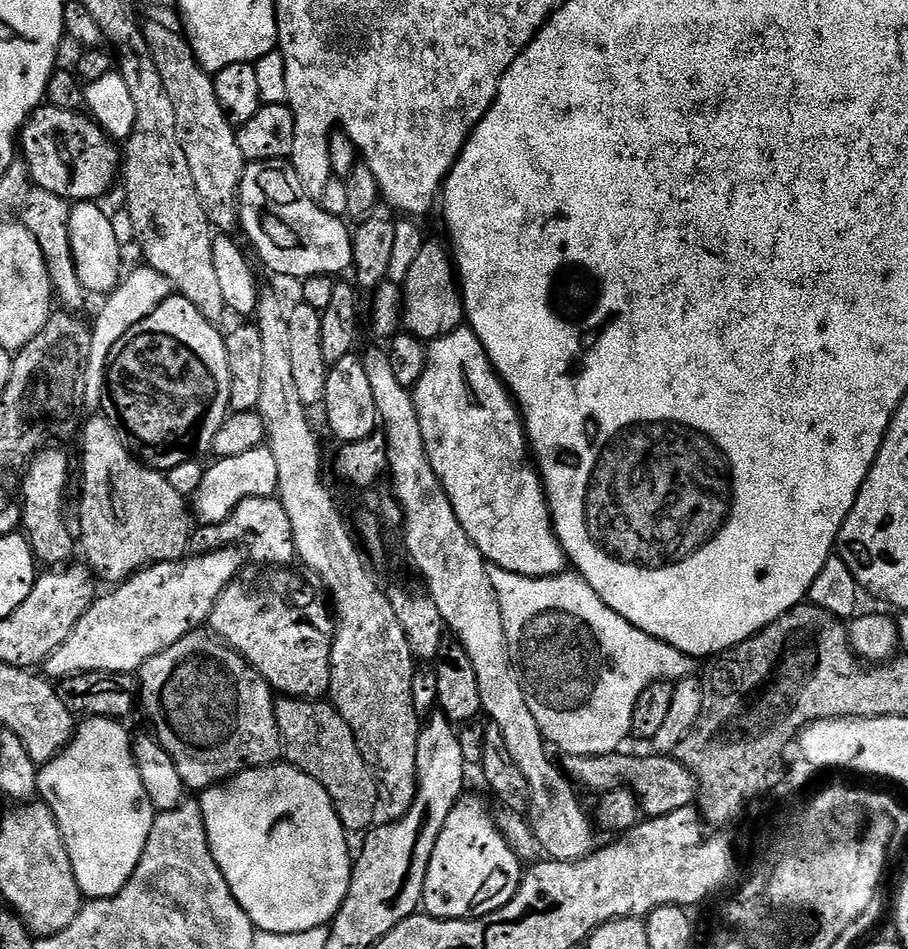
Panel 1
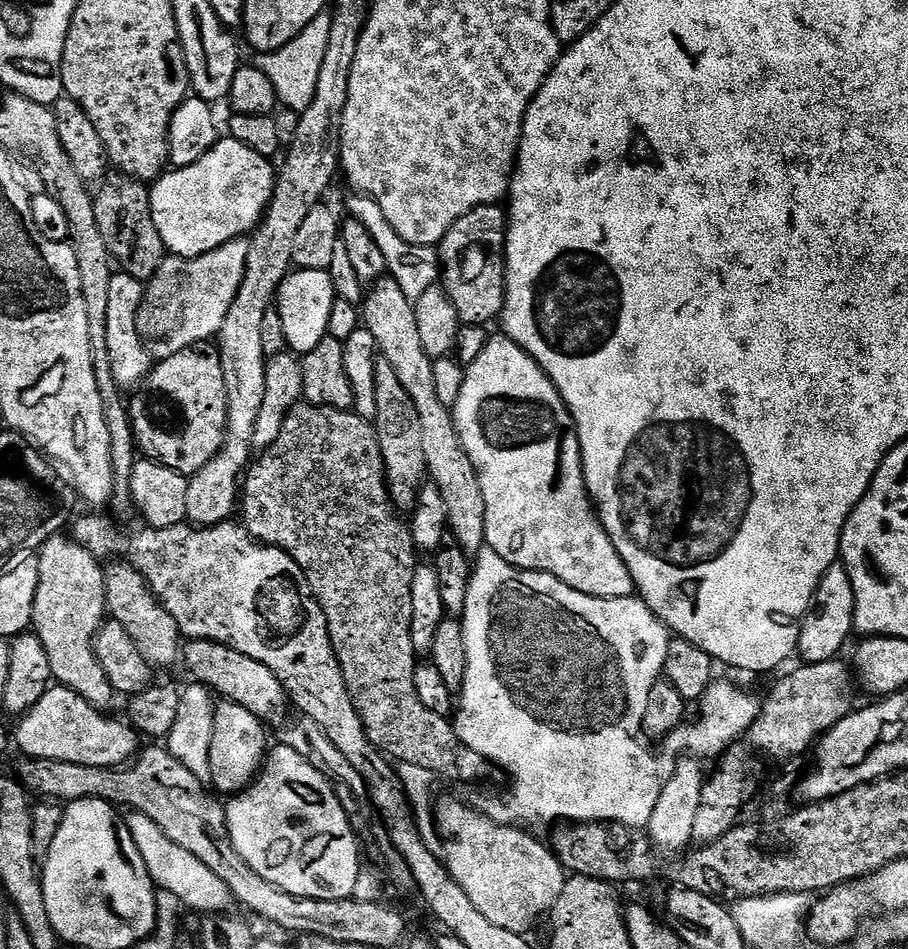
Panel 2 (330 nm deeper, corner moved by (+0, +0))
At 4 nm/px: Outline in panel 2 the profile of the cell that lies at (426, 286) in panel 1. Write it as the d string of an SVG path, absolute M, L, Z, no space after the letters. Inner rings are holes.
M484 204L480 208L470 210L442 237L438 245L440 254L440 280L444 293L454 302L454 310L458 310L461 325L491 325L491 320L504 311L504 242L508 234L508 218L503 207Z

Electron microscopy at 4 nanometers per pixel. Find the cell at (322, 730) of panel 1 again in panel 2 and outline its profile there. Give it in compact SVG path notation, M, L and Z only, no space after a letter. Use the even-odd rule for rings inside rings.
M188 640L182 648L182 664L188 667L195 683L213 690L217 697L229 704L250 710L250 714L254 714L259 720L280 720L284 716L284 707L289 707L290 697L279 678L266 666L262 666L262 662L254 662L254 658L238 654L238 650L230 650L230 646L209 640Z

